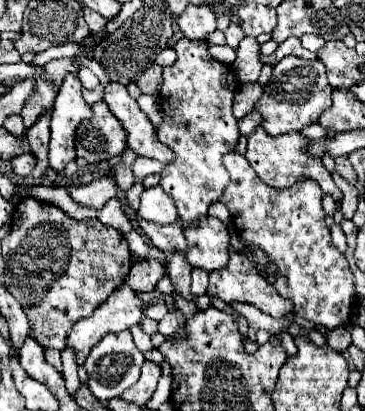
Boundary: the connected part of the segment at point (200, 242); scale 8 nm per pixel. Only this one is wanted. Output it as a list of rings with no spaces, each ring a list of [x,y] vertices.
[[[206,217],[198,225],[188,227],[184,235],[188,239],[186,259],[192,267],[202,267],[210,273],[230,261],[230,235],[218,219]]]

